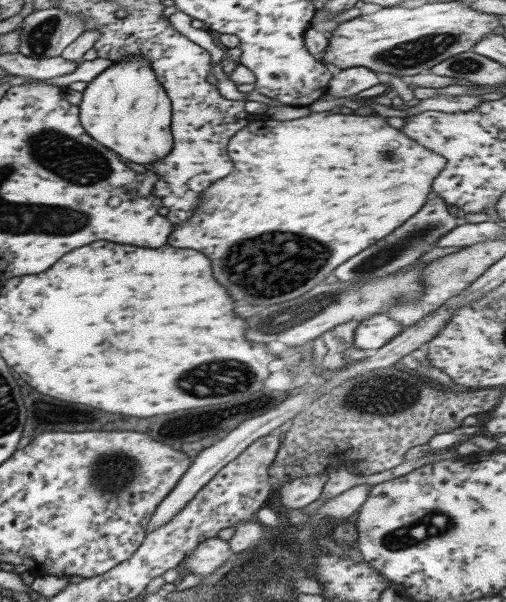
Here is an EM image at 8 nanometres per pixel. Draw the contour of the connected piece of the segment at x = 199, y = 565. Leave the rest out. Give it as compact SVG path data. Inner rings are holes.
M213 536L197 544L195 550L183 558L183 563L178 564L178 570L182 575L197 574L202 578L219 568L231 554L227 540Z

